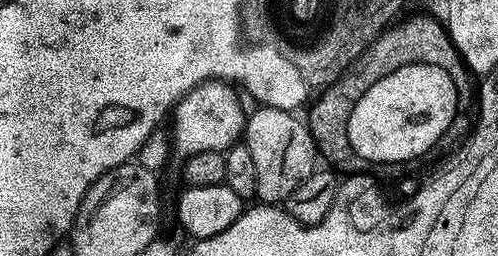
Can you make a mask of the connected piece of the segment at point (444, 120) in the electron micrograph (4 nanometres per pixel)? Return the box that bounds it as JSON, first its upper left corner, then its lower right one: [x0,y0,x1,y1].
[349,64,459,166]

